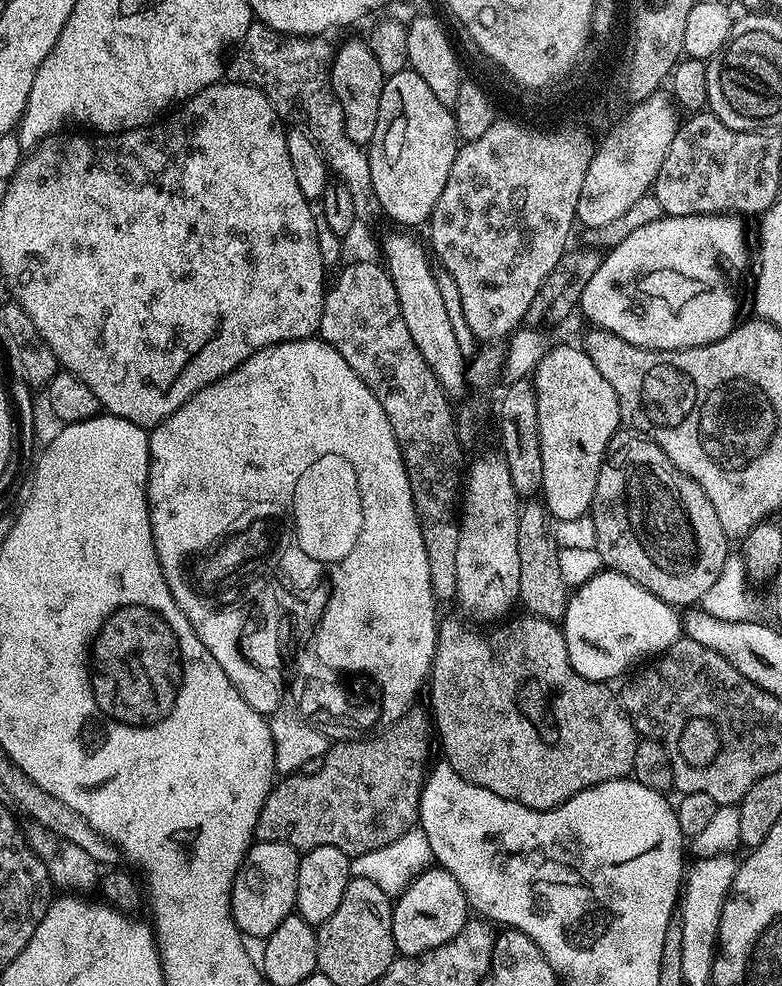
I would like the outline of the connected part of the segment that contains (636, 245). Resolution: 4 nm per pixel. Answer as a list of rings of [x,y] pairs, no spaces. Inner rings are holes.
[[[717,214],[714,216],[666,216],[660,220],[648,220],[637,226],[633,232],[628,232],[601,259],[598,270],[594,270],[594,278],[586,282],[586,290],[582,290],[579,311],[591,325],[602,328],[610,334],[618,334],[626,342],[639,348],[647,348],[650,352],[677,352],[683,348],[701,348],[707,344],[726,338],[738,323],[736,311],[740,308],[740,287],[744,284],[744,271],[748,268],[748,236],[744,233],[745,221],[736,214]]]

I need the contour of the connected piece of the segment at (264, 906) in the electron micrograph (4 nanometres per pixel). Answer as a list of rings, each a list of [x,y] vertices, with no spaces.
[[[282,842],[253,843],[249,848],[244,867],[234,878],[232,887],[232,917],[238,930],[257,942],[267,940],[287,916],[296,912],[296,891],[298,890],[298,866],[301,853]]]

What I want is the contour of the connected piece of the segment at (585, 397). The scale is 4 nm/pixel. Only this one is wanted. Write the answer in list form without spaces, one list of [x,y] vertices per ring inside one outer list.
[[[560,344],[541,355],[534,373],[542,442],[542,503],[553,521],[582,518],[592,511],[594,486],[610,438],[621,427],[614,386],[598,374],[583,347]]]

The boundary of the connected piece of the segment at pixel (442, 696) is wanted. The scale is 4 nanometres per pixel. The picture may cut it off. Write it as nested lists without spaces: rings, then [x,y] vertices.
[[[523,615],[517,620],[509,619],[507,622],[493,627],[496,629],[489,636],[483,636],[480,632],[471,632],[460,620],[441,619],[439,621],[436,629],[436,650],[432,653],[432,670],[430,673],[432,706],[434,708],[432,712],[434,724],[438,731],[439,747],[440,744],[444,747],[443,759],[458,774],[462,774],[462,778],[466,778],[486,790],[494,790],[494,794],[518,802],[527,808],[533,808],[539,812],[549,812],[551,808],[565,804],[570,798],[574,798],[574,794],[578,794],[582,790],[593,788],[602,782],[631,777],[638,733],[632,724],[632,719],[621,706],[617,693],[611,692],[608,689],[611,687],[607,683],[582,678],[582,674],[578,674],[578,670],[574,670],[574,666],[570,666],[568,647],[561,625],[551,620],[544,620],[541,616]]]

